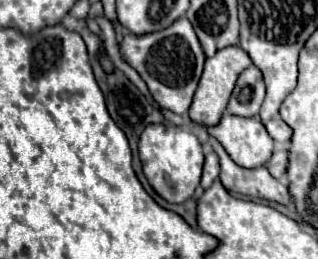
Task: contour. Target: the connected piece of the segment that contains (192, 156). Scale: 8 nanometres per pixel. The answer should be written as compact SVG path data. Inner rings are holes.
M151 123L141 133L139 155L143 163L143 173L159 197L163 197L167 203L183 203L193 197L201 181L203 147L191 131L185 131L177 125Z

